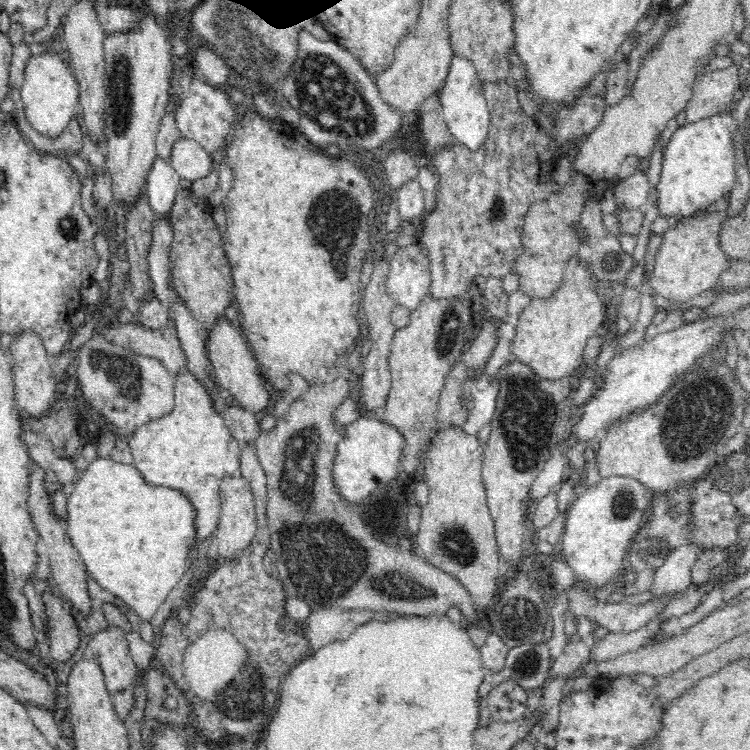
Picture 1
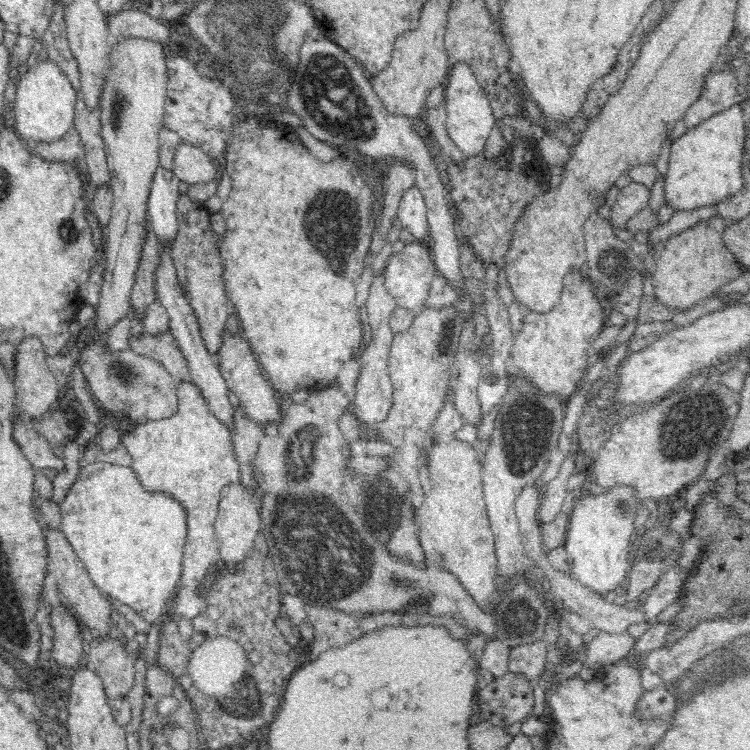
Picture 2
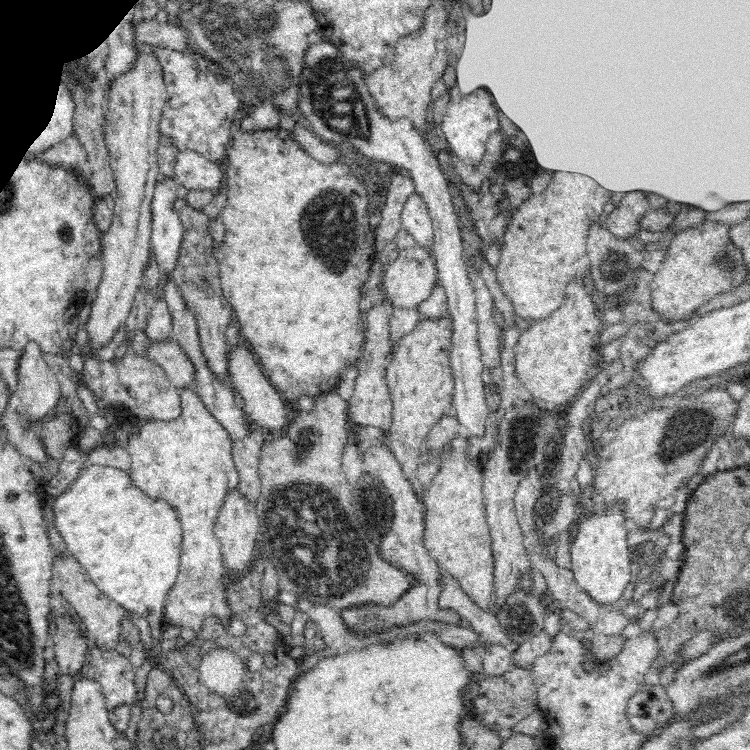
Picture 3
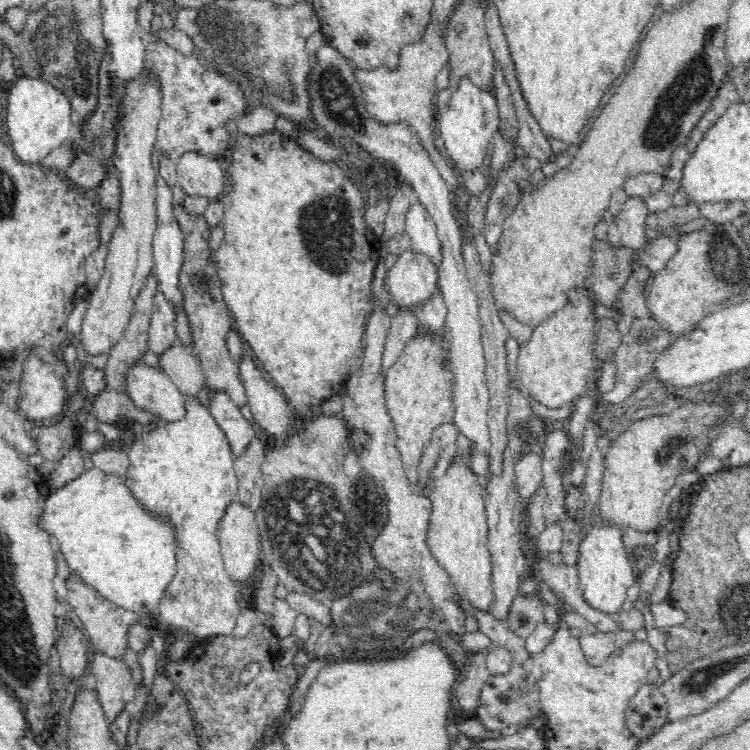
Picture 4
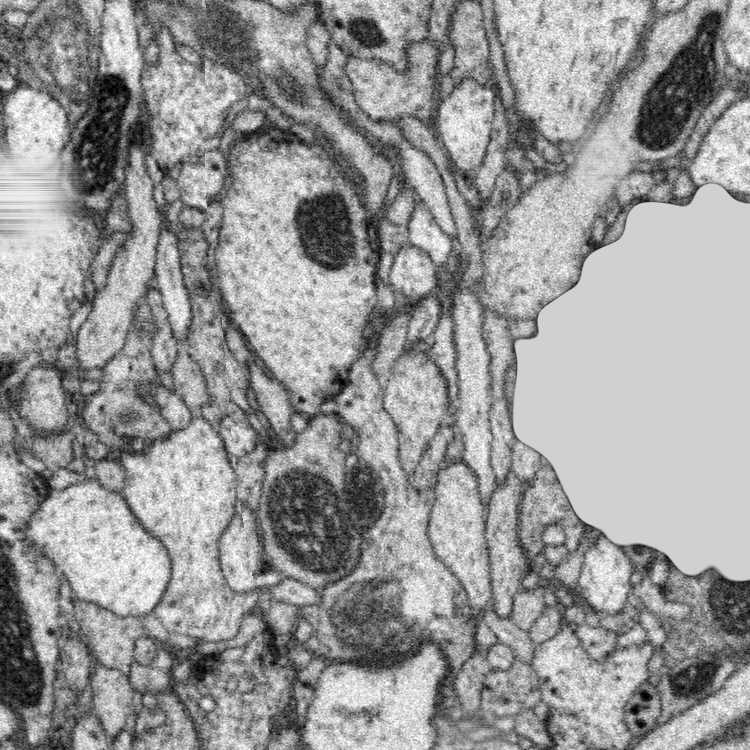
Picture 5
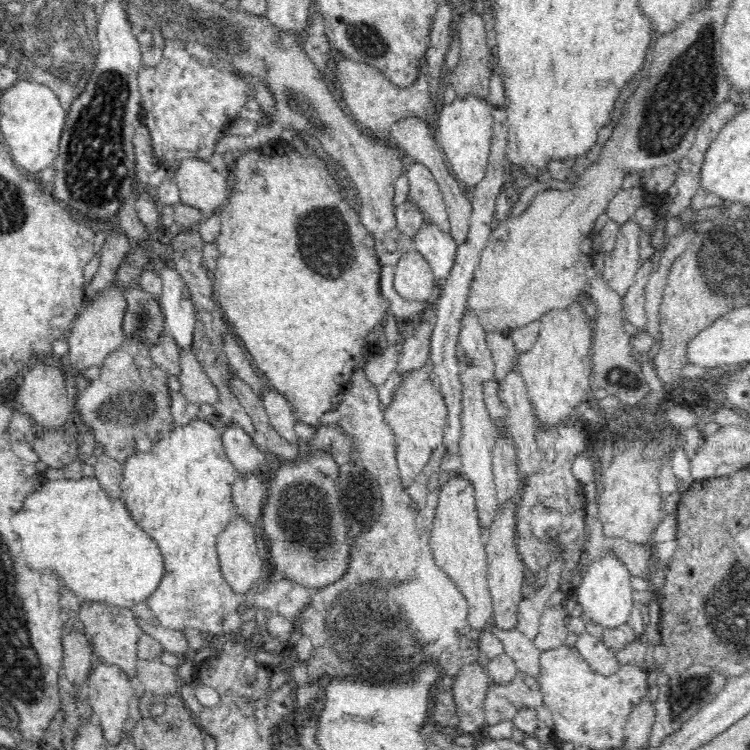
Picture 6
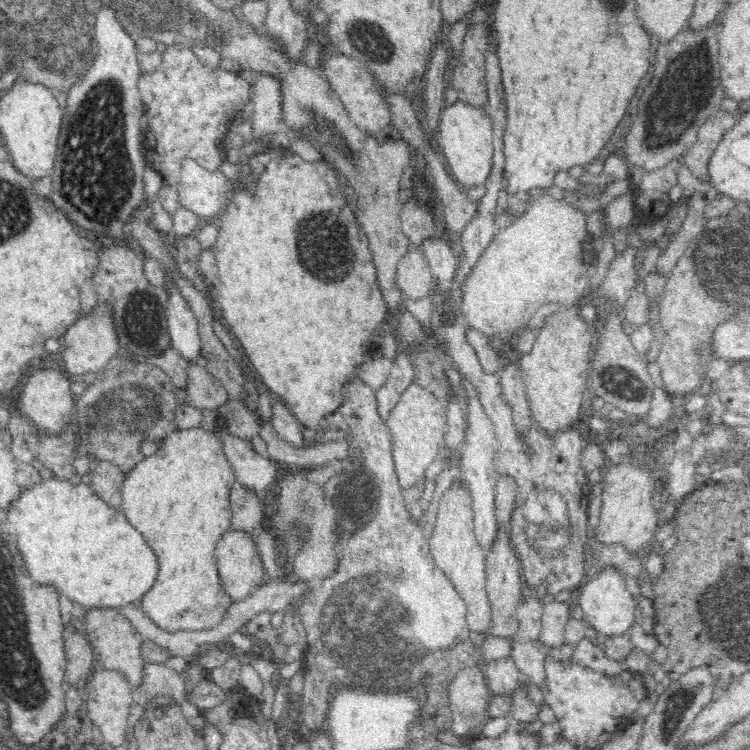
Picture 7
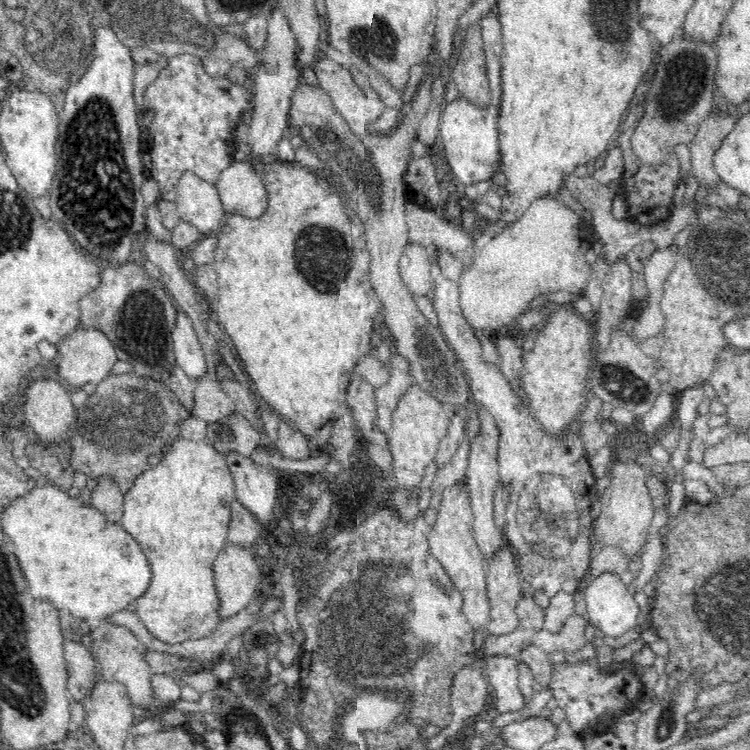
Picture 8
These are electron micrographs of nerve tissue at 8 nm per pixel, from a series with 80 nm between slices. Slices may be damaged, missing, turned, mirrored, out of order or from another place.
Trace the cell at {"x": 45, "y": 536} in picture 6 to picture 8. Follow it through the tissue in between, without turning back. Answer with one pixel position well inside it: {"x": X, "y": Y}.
{"x": 71, "y": 554}

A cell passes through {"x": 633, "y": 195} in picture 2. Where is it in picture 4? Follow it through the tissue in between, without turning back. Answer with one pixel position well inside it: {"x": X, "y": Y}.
{"x": 627, "y": 230}

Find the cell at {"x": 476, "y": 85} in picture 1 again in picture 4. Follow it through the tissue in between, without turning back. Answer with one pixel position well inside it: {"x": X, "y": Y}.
{"x": 468, "y": 126}

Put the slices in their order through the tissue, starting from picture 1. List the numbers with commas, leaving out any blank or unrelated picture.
1, 2, 3, 4, 5, 6, 7, 8

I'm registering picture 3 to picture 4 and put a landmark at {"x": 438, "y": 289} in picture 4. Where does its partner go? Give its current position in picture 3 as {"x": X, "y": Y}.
{"x": 438, "y": 289}

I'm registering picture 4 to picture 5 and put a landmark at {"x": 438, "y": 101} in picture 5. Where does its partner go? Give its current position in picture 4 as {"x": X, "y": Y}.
{"x": 439, "y": 108}

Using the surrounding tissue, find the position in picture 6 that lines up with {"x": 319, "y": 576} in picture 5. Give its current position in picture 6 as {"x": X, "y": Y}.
{"x": 320, "y": 583}

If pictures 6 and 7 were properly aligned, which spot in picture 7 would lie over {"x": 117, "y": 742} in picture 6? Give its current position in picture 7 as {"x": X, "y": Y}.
{"x": 117, "y": 742}

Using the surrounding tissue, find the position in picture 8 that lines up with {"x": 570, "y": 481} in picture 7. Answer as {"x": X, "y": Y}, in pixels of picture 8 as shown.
{"x": 570, "y": 474}

